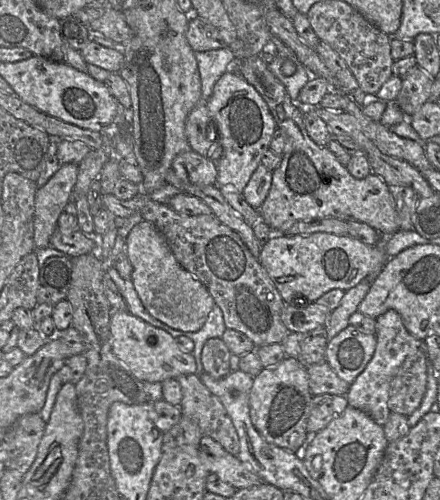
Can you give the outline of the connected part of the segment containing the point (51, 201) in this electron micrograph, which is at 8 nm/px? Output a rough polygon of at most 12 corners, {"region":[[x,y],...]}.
{"region":[[63,164],[35,195],[34,243],[51,245],[79,164]]}

